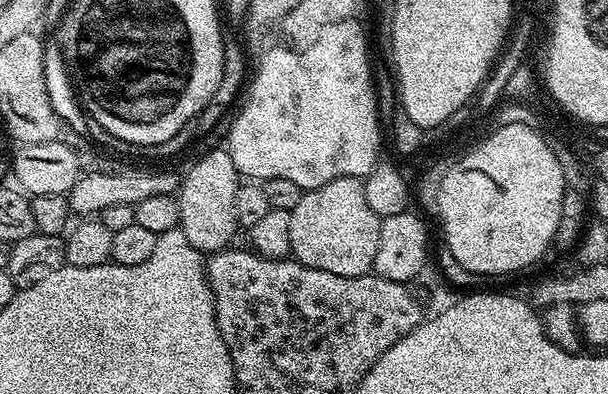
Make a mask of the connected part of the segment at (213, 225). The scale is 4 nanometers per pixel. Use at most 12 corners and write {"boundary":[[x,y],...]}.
{"boundary":[[226,148],[182,174],[178,228],[204,255],[241,229]]}

